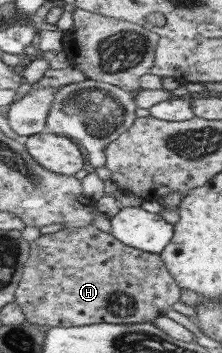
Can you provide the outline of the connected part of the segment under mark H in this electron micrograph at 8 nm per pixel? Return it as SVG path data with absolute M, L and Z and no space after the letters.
M93 225L62 228L42 235L31 242L31 256L26 262L16 301L31 323L49 327L62 325L144 324L170 312L180 300L179 281L172 276L167 264L158 254L131 248L111 232L102 232Z

